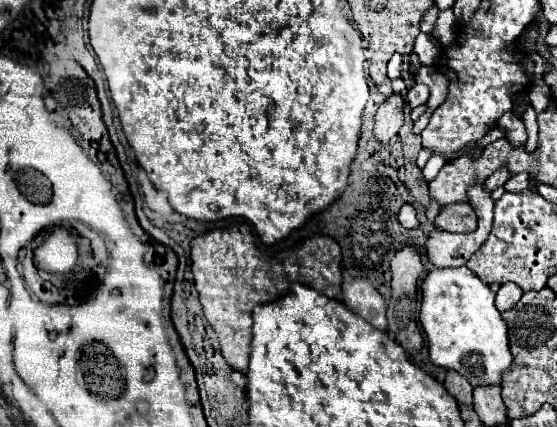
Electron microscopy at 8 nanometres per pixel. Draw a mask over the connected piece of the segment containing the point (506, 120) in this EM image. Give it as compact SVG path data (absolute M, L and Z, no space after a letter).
M507 113L501 117L499 127L507 131L507 139L515 145L515 147L523 147L527 143L527 131L521 119L517 119L513 113Z

